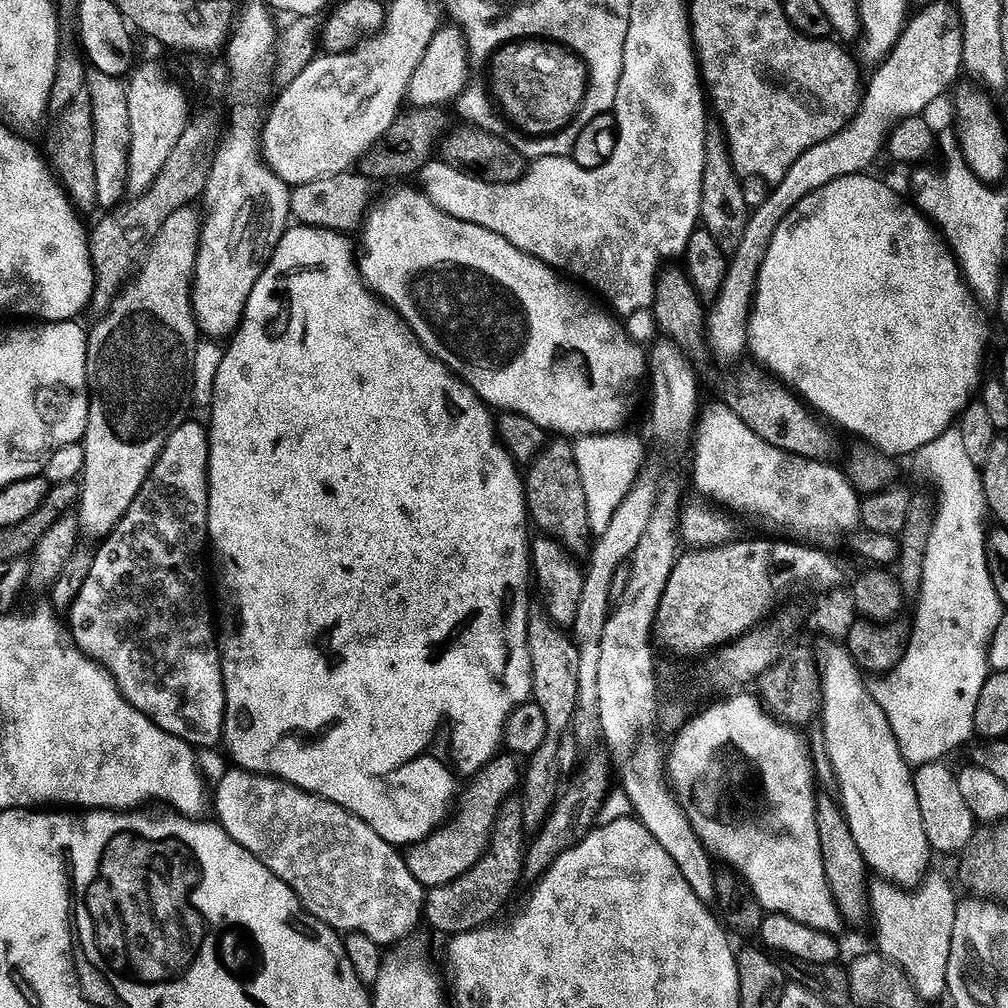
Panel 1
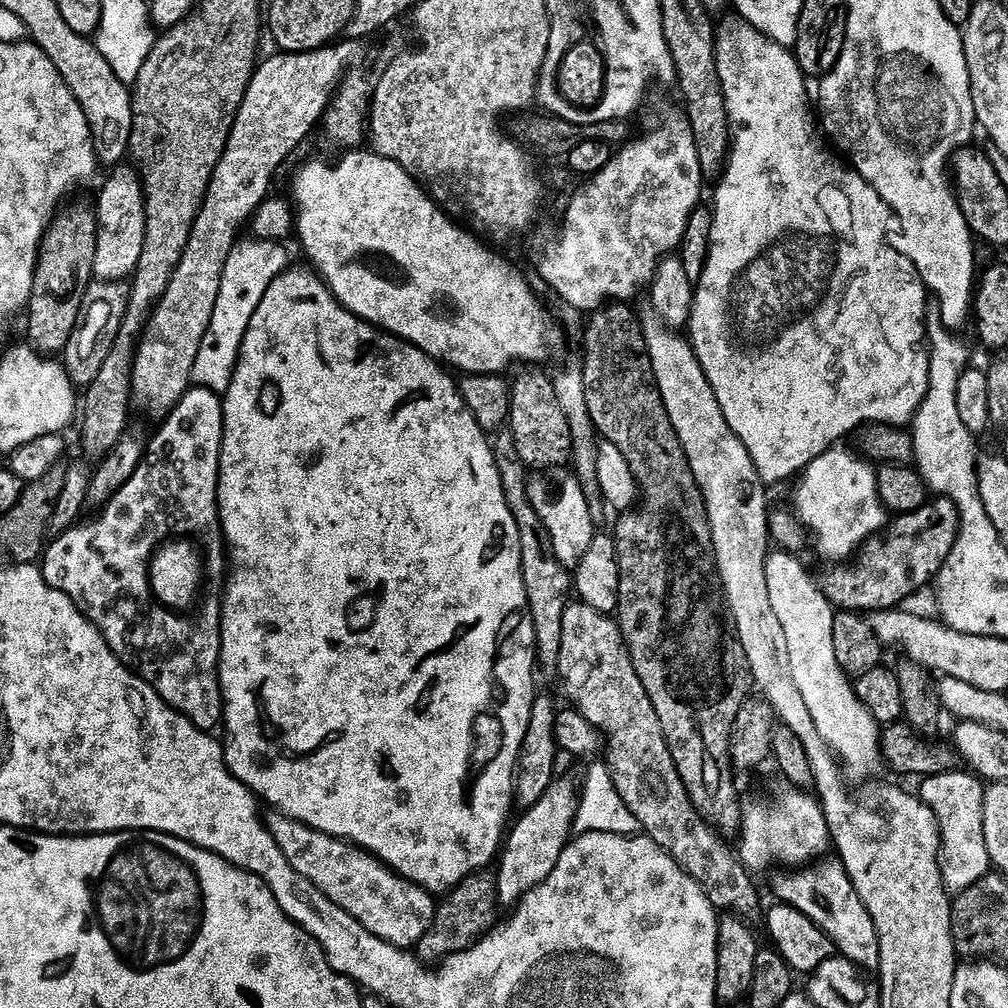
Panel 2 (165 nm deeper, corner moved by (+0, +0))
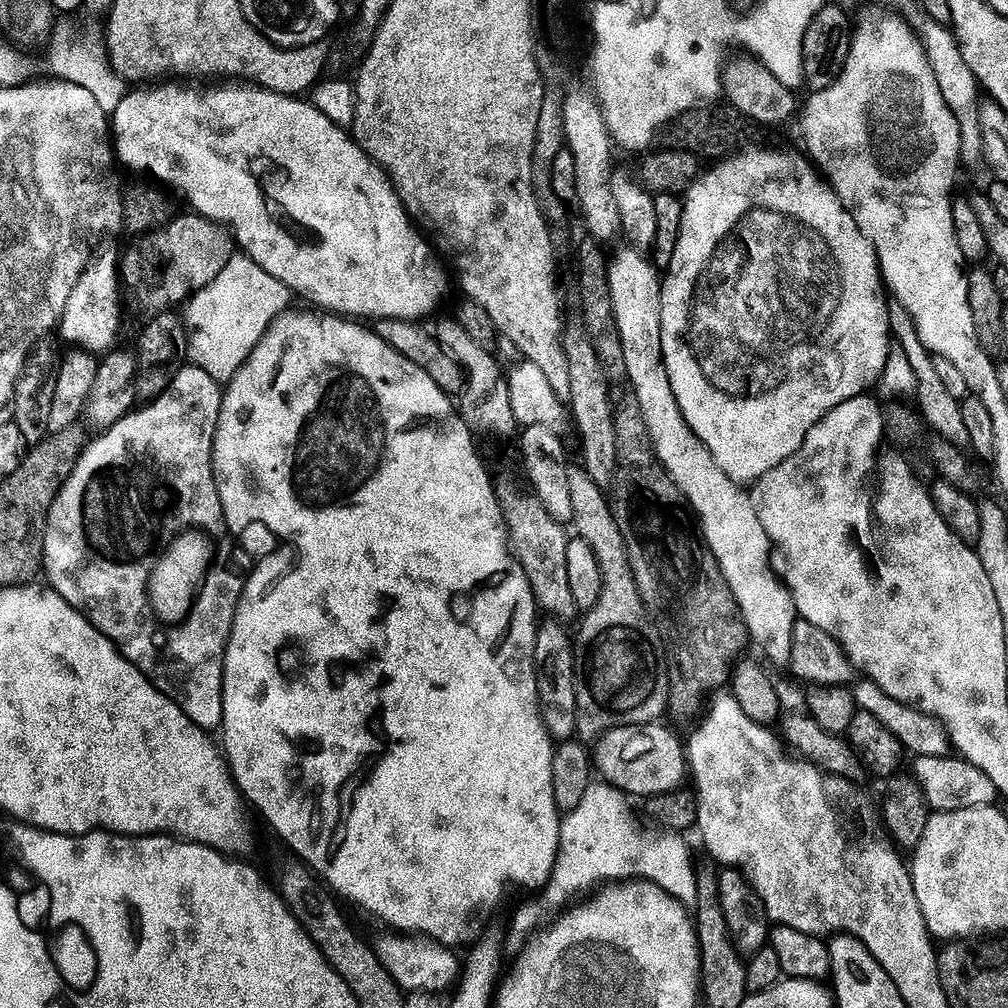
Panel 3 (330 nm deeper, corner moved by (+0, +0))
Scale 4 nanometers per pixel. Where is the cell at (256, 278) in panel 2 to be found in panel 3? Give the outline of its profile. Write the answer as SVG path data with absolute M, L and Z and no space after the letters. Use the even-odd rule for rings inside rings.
M243 254L233 255L226 262L226 266L212 279L202 290L198 290L193 296L188 297L183 305L182 319L185 328L188 329L188 358L187 363L194 368L206 370L210 378L214 378L217 384L224 386L231 380L238 369L244 365L244 360L254 350L254 346L262 338L275 316L281 312L289 311L288 304L294 300L294 294L285 284L278 282L274 274L268 274L266 270Z

